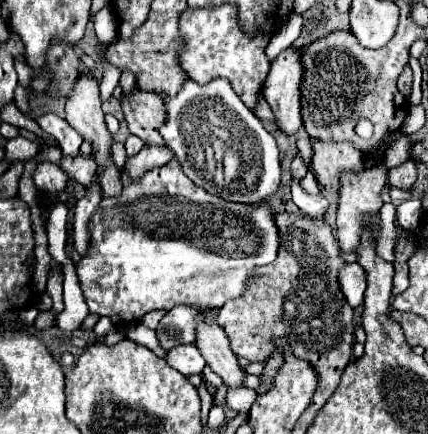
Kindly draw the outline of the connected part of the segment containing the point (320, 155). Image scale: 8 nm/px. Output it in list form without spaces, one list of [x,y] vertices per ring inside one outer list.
[[[313,144],[313,172],[317,178],[317,184],[321,192],[331,192],[333,196],[339,196],[339,184],[343,172],[361,172],[363,156],[357,148],[351,148],[351,144]]]

